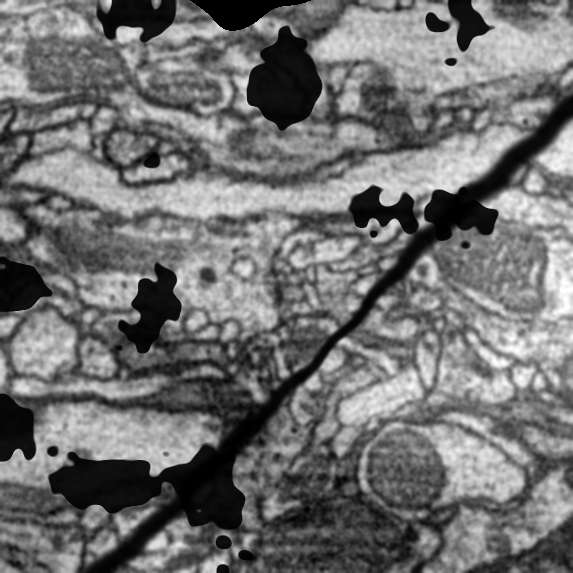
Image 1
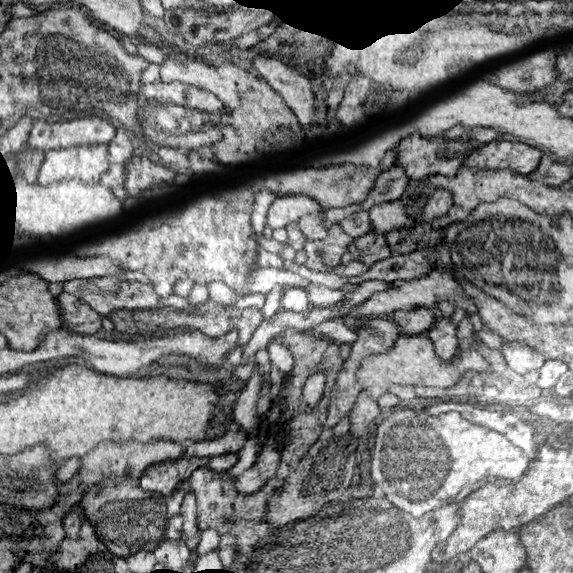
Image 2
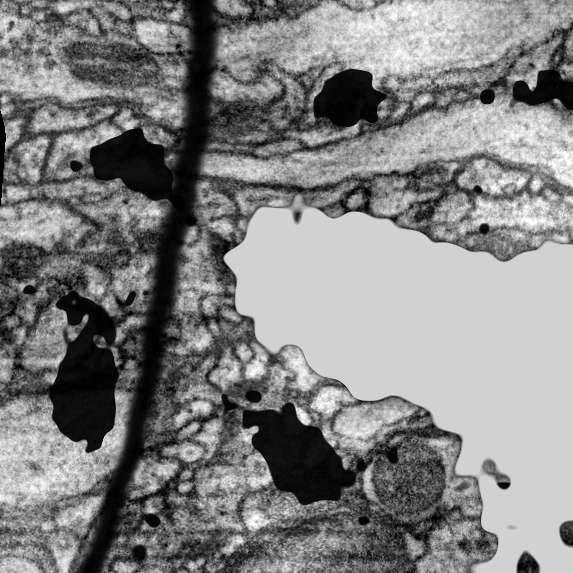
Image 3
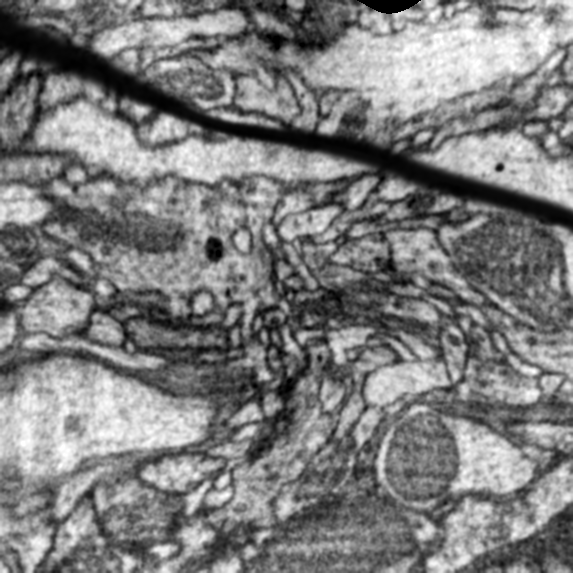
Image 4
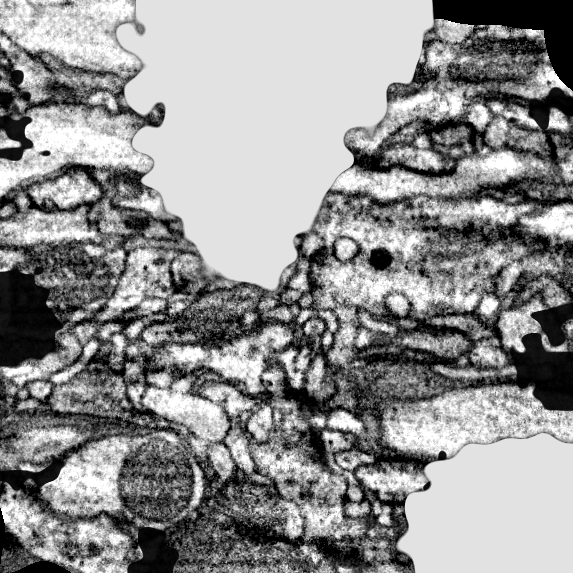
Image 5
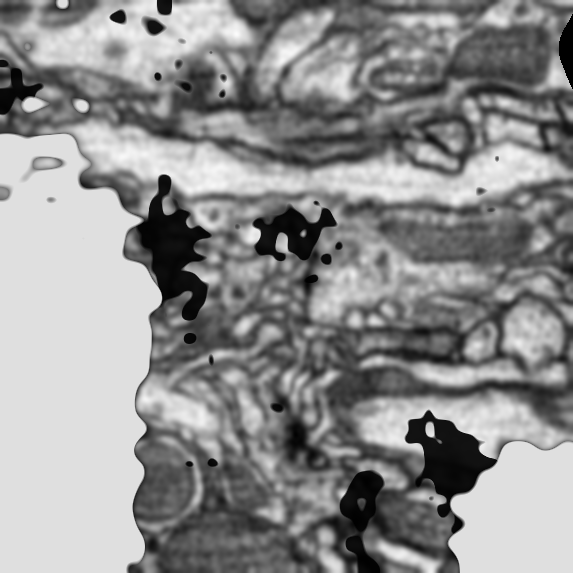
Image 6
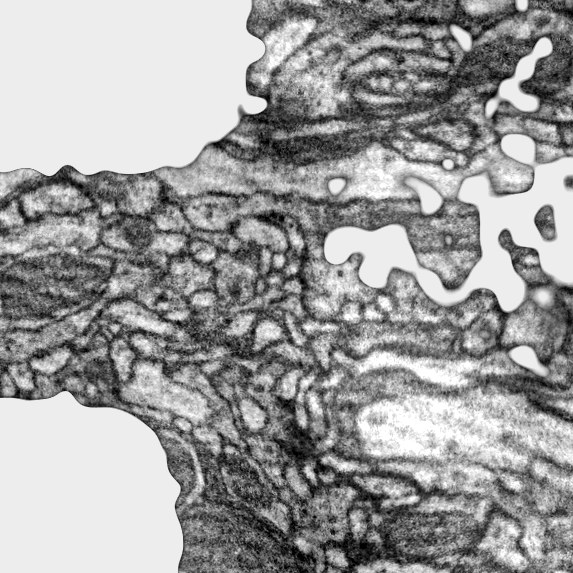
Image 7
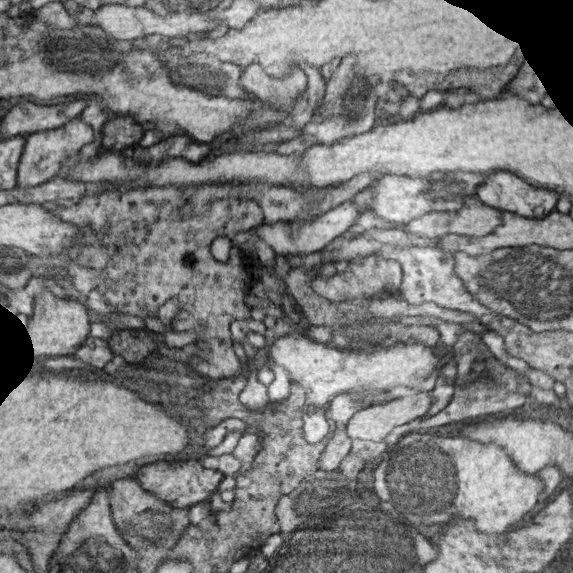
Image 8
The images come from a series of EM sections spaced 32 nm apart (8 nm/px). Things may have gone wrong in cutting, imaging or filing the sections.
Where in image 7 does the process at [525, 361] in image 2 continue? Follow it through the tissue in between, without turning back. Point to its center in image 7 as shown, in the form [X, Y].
[50, 363]

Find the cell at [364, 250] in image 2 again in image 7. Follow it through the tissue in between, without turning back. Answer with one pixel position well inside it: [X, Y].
[184, 275]

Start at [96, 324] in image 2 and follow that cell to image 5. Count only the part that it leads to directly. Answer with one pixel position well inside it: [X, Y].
[487, 354]

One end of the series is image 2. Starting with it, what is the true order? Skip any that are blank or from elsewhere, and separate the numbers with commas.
2, 7, 6, 1, 4, 5, 3, 8

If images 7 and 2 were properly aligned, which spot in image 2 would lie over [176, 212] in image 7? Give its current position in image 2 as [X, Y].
[379, 182]

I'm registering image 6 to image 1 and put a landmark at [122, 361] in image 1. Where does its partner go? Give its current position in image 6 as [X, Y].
[457, 347]

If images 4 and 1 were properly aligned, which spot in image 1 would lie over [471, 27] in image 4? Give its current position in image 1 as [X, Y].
[492, 15]

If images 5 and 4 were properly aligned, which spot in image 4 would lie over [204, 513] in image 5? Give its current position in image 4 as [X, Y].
[370, 490]

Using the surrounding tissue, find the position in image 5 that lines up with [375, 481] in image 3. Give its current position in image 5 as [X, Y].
[190, 487]

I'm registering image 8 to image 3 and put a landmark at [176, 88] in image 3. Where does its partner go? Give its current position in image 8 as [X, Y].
[142, 74]

